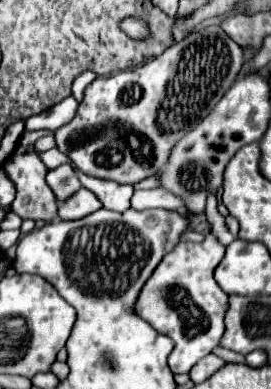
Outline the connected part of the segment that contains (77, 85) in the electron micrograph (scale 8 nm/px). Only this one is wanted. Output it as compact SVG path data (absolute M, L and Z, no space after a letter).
M83 71L75 81L73 81L73 95L77 95L75 99L83 99L83 91L85 91L85 87L95 79L97 75L93 73L93 71Z

